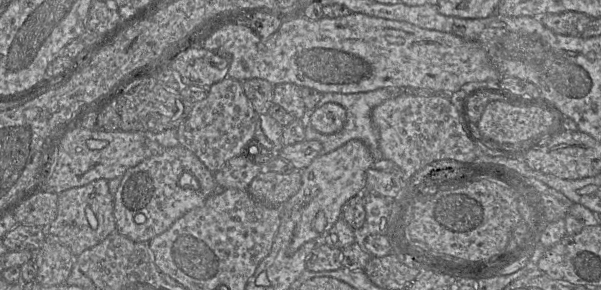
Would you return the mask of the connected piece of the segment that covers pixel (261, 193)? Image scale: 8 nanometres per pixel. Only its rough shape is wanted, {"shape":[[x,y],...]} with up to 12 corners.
{"shape":[[301,170],[259,173],[247,191],[279,207],[302,185]]}

